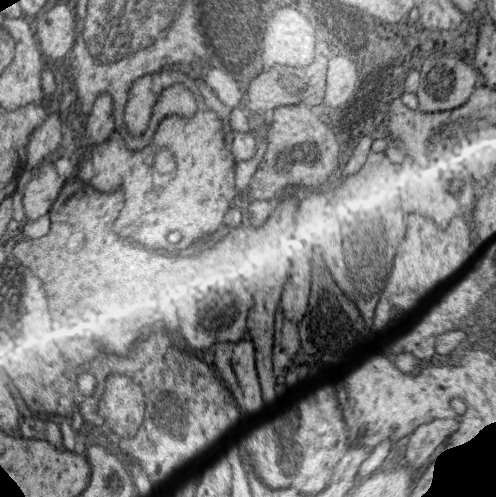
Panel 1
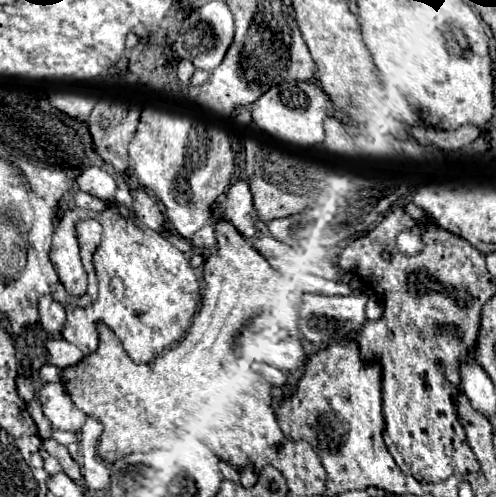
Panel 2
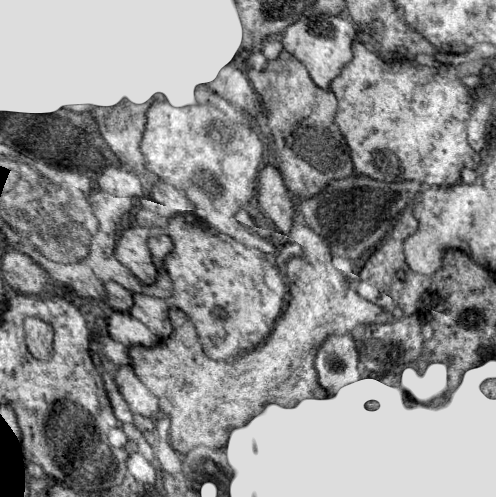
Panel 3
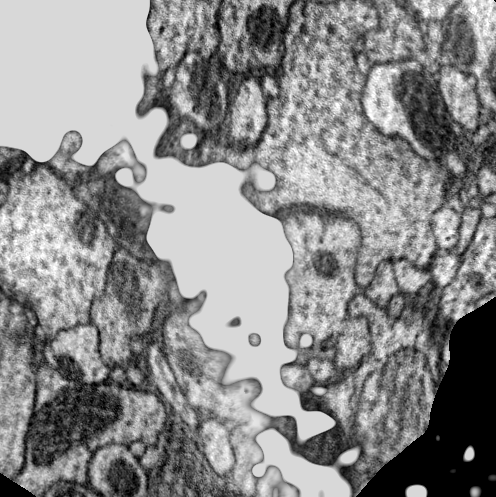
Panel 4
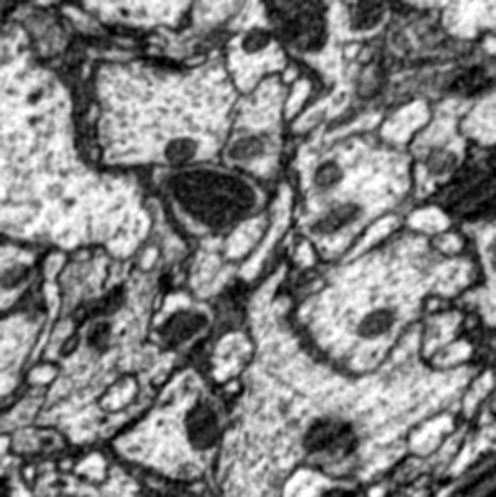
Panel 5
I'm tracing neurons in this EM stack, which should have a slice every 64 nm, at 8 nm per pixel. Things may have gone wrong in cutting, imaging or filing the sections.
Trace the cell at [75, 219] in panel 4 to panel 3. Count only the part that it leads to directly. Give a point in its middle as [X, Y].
[403, 121]

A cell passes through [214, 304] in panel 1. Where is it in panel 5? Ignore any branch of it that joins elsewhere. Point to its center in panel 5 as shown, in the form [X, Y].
[232, 352]

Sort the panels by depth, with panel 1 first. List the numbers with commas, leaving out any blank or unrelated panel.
1, 2, 3, 4, 5

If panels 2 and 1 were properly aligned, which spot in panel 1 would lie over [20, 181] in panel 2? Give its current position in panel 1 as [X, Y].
[169, 15]

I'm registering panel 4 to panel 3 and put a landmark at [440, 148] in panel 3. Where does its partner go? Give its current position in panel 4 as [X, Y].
[32, 205]

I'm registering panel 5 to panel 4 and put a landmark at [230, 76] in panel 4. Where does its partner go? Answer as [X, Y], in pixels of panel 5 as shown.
[198, 358]

